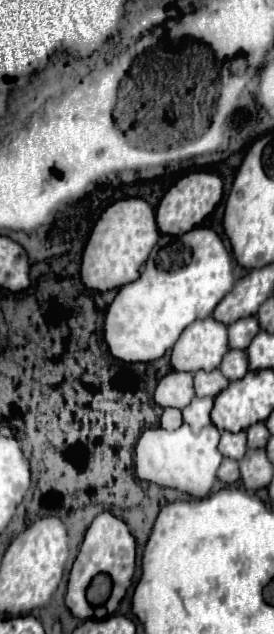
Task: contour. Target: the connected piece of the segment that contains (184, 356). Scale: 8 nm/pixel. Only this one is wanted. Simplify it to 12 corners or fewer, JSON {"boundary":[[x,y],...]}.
{"boundary":[[212,316],[192,322],[172,348],[172,368],[214,370],[228,334]]}

